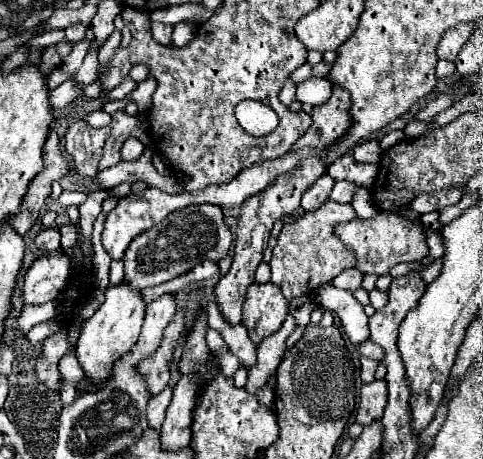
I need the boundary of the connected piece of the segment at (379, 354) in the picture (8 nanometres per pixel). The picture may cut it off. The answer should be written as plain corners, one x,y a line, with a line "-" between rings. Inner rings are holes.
368,340
366,344
362,342
358,350
360,350
364,356
368,356
368,358
372,358
372,360
376,360
376,362
382,362
382,358
384,358
384,350
382,350
378,344
374,344
372,340

